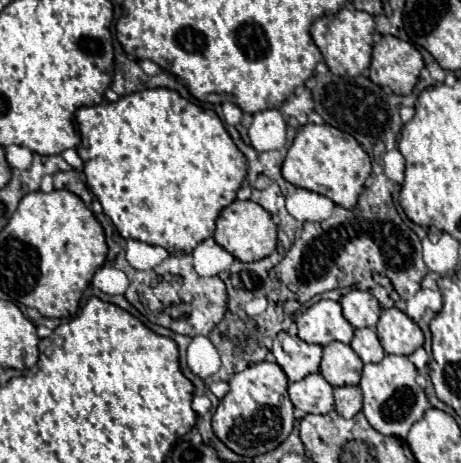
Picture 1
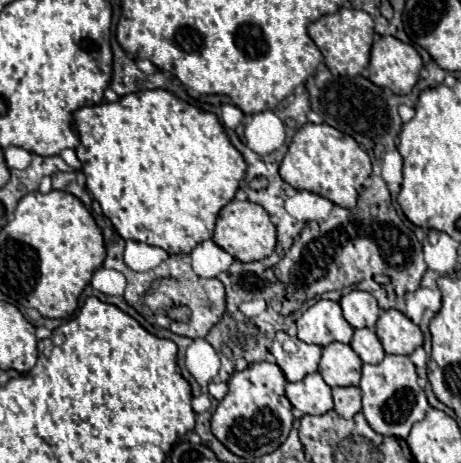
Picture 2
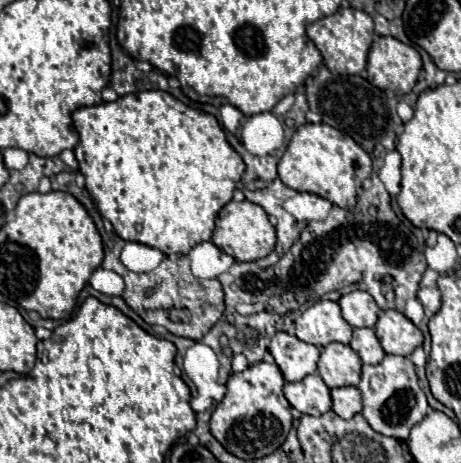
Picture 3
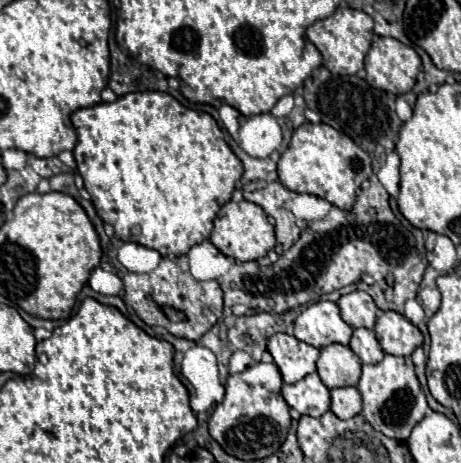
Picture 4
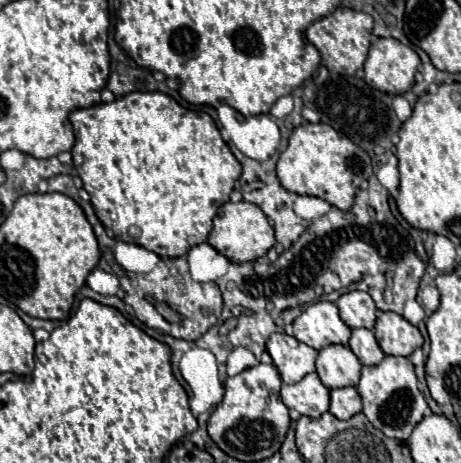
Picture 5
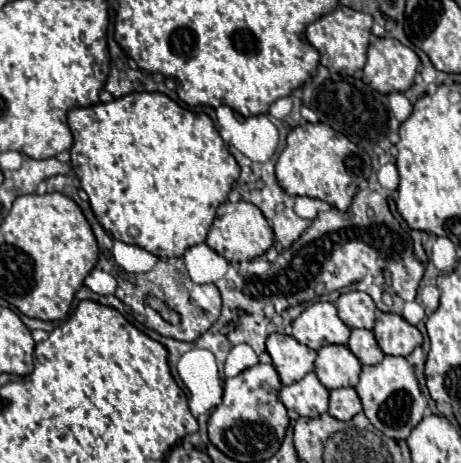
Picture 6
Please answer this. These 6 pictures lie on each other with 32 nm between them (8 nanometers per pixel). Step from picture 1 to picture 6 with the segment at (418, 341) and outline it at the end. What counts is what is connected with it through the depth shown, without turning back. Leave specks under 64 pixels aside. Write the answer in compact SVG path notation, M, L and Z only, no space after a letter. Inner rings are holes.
M378 312L374 336L382 352L390 356L408 356L422 344L422 334L418 328L392 312Z

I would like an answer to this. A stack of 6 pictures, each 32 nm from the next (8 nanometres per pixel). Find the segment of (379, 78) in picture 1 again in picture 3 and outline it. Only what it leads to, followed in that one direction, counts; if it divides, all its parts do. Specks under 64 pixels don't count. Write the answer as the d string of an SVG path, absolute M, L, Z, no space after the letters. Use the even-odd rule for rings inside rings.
M376 36L374 44L370 48L370 54L368 54L366 70L368 70L370 84L376 84L378 88L384 88L384 90L392 90L394 94L408 94L414 88L418 74L422 70L422 58L412 46L400 42L392 36Z

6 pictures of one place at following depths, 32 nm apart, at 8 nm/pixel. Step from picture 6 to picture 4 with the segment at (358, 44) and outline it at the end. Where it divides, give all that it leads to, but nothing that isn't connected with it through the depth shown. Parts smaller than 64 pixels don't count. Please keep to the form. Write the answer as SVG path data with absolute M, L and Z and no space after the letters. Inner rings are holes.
M342 6L332 16L316 20L312 26L308 26L306 36L320 50L324 66L332 74L344 76L344 74L356 74L364 68L364 60L366 60L366 54L368 54L368 48L370 48L370 42L374 36L372 26L374 26L374 22L366 12Z

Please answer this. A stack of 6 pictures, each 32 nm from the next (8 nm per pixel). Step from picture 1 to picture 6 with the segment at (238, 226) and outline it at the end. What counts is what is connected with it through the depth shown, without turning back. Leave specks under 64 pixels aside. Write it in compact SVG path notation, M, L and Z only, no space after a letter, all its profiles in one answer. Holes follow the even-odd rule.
M224 202L214 218L214 224L208 232L208 240L206 244L216 250L220 256L224 256L228 262L238 264L238 262L246 262L246 260L254 260L258 256L262 256L272 244L274 244L274 232L270 228L270 224L266 222L264 214L260 208L256 208L250 202Z

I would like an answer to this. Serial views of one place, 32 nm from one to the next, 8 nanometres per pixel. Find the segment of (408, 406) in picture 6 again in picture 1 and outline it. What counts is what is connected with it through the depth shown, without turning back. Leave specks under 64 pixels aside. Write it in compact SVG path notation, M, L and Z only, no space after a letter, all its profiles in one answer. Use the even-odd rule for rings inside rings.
M386 354L382 362L364 366L364 374L360 380L363 393L362 412L366 420L372 424L372 428L388 436L398 436L398 438L408 436L408 430L412 428L412 424L418 422L424 416L426 408L430 406L424 390L416 384L416 374L418 370L408 356Z

